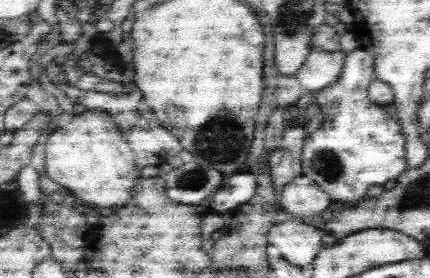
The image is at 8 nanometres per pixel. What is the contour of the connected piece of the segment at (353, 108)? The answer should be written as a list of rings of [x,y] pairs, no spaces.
[[[358,47],[345,54],[338,79],[316,92],[310,101],[320,108],[322,120],[320,127],[304,140],[300,164],[303,176],[314,181],[331,198],[332,203],[356,203],[364,197],[369,187],[382,186],[386,181],[397,179],[406,169],[405,137],[401,125],[388,117],[381,104],[372,103],[367,98],[368,85],[374,75],[375,59],[366,50]]]

